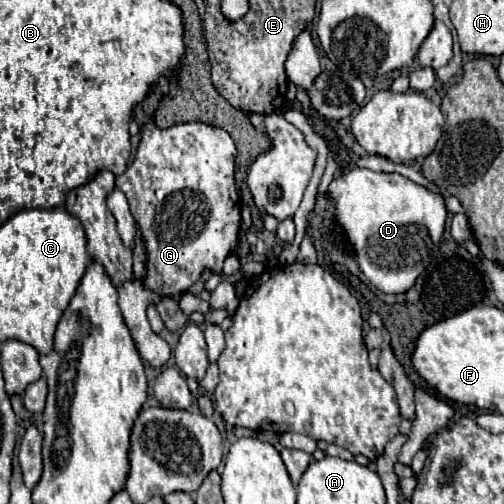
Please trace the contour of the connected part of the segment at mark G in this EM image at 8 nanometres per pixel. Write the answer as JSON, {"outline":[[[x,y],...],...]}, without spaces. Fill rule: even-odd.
{"outline":[[[149,122],[143,128],[135,160],[127,166],[125,174],[115,178],[115,188],[127,196],[131,214],[139,224],[147,252],[147,272],[143,276],[143,284],[151,292],[159,296],[179,296],[187,292],[201,276],[203,268],[219,272],[225,258],[235,248],[241,224],[239,194],[233,180],[235,156],[237,148],[229,132],[209,124],[193,122],[161,130]]]}

